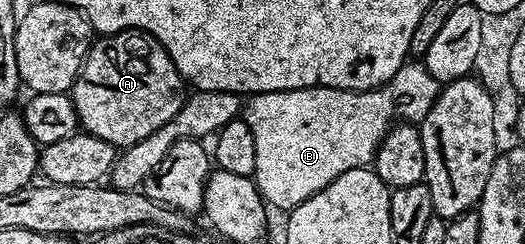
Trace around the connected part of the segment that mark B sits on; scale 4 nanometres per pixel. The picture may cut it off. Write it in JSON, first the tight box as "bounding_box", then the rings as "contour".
{"bounding_box":[243,63,439,211],"contour":[[[406,63],[401,66],[399,71],[395,71],[395,75],[391,80],[386,81],[383,85],[378,85],[376,89],[327,89],[324,87],[314,87],[312,89],[284,89],[278,93],[254,93],[248,98],[247,104],[243,109],[243,119],[247,123],[247,127],[251,127],[251,135],[255,135],[255,171],[253,172],[253,180],[257,182],[257,190],[261,192],[261,196],[265,198],[270,206],[273,205],[282,211],[294,209],[299,203],[303,203],[308,197],[313,197],[320,189],[327,187],[327,183],[331,183],[339,175],[343,175],[343,171],[351,171],[352,169],[364,169],[374,164],[374,154],[377,152],[378,146],[384,140],[386,133],[394,127],[395,122],[400,119],[405,123],[420,123],[427,115],[427,111],[431,111],[431,107],[435,103],[439,92],[439,82],[432,77],[425,69],[424,64]]]}

